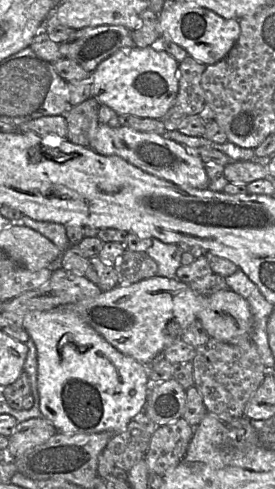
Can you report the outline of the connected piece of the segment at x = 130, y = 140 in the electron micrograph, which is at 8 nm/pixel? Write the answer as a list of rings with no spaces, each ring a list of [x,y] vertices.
[[[99,124],[95,135],[89,141],[89,148],[100,155],[117,156],[141,171],[177,186],[206,189],[209,185],[205,164],[201,158],[164,135],[140,132],[127,126],[110,127]]]

